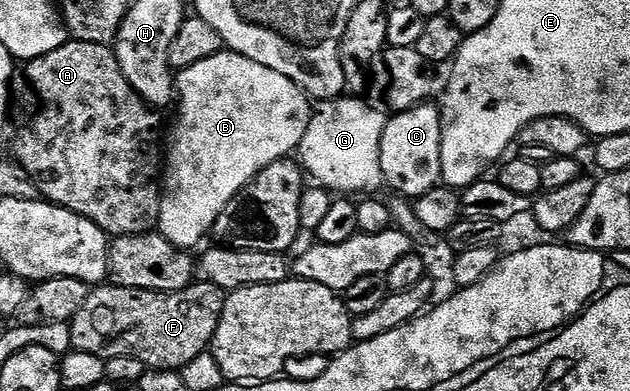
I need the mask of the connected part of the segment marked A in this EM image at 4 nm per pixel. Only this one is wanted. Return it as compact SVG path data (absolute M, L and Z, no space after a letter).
M66 39L59 50L51 50L39 58L28 61L24 65L25 80L29 83L29 96L37 105L33 113L25 120L25 125L17 132L17 160L22 172L33 182L33 187L44 199L60 208L71 210L91 222L95 222L110 238L119 236L138 236L141 232L150 231L161 219L161 193L163 191L163 148L157 145L157 127L161 120L156 111L142 100L141 95L127 82L123 70L117 61L116 51L108 44L83 42L82 40Z

